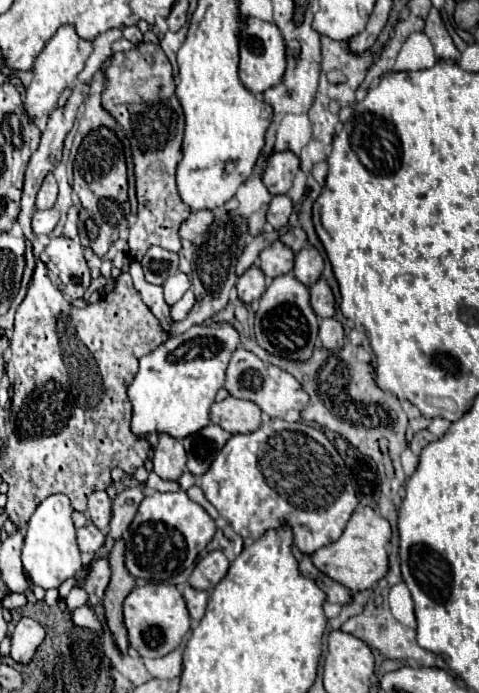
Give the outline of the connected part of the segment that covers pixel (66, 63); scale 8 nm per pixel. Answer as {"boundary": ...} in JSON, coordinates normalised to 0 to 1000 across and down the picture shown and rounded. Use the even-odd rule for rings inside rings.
{"boundary":[[[134,36],[134,39],[125,39],[117,45],[117,51],[96,62],[96,68],[88,71],[88,76],[75,82],[71,97],[67,97],[67,105],[71,105],[67,108],[67,120],[54,128],[50,157],[54,157],[54,166],[67,175],[84,172],[88,166],[100,166],[117,154],[125,134],[138,126],[154,123],[159,108],[175,100],[175,91],[188,82],[188,76],[192,76],[192,62],[167,56],[159,51],[159,45],[154,45],[150,36]]]}

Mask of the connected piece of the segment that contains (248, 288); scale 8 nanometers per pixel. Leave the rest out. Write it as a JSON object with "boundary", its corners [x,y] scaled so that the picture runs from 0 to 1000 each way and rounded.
{"boundary":[[[522,385],[493,408],[497,417],[497,431],[514,440],[539,434],[547,423],[555,420],[555,400],[539,385]]]}

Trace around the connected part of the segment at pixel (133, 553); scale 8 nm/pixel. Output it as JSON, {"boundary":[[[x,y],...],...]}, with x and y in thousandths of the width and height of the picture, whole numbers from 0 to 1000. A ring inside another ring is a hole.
{"boundary":[[[384,709],[322,711],[301,717],[280,752],[259,769],[263,821],[276,833],[309,841],[351,841],[409,812],[409,804],[443,781],[451,758],[443,746]]]}

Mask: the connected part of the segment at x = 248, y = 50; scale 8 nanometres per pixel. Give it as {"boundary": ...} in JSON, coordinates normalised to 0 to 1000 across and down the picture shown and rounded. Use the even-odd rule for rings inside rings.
{"boundary":[[[514,25],[514,39],[501,45],[501,117],[530,137],[580,123],[597,105],[597,62],[572,33]]]}

